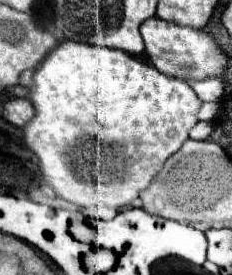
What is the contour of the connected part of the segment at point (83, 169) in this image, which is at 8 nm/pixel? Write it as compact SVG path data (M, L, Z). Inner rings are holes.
M65 40L61 42L45 60L43 64L35 70L35 76L33 76L35 84L29 88L31 94L29 94L29 100L35 108L35 116L33 120L23 128L23 134L25 134L25 144L29 150L33 150L39 158L39 168L41 168L41 174L45 178L45 182L63 198L63 200L69 200L73 204L79 204L79 206L85 206L85 208L93 208L93 206L109 206L109 208L123 208L123 206L129 206L141 190L145 190L151 180L155 178L155 174L163 168L165 160L169 156L173 156L181 146L183 142L187 140L187 134L189 130L197 124L197 110L201 106L201 100L195 96L195 92L189 88L189 84L185 80L179 80L179 78L173 78L173 76L167 76L163 72L159 72L157 68L153 66L147 66L143 62L139 62L137 58L133 58L131 54L127 52L121 52L121 50L113 50L113 48L99 48L99 46L91 46L91 44L83 44L83 42L73 42L73 40Z

